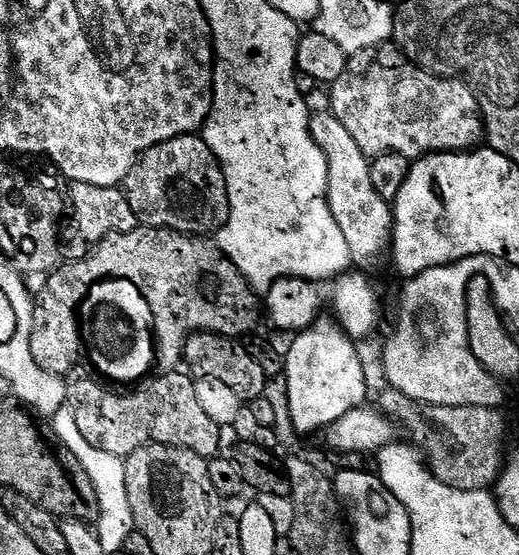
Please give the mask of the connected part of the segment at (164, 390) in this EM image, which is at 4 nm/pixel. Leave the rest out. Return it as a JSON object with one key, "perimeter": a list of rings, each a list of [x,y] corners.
{"perimeter":[[[165,375],[160,385],[148,388],[137,396],[115,396],[110,389],[99,384],[99,379],[82,381],[74,390],[74,419],[78,422],[78,430],[86,434],[86,442],[121,458],[127,458],[136,449],[153,442],[188,448],[205,458],[219,457],[222,452],[221,425],[216,424],[206,410],[202,410],[193,377],[180,375]]]}

